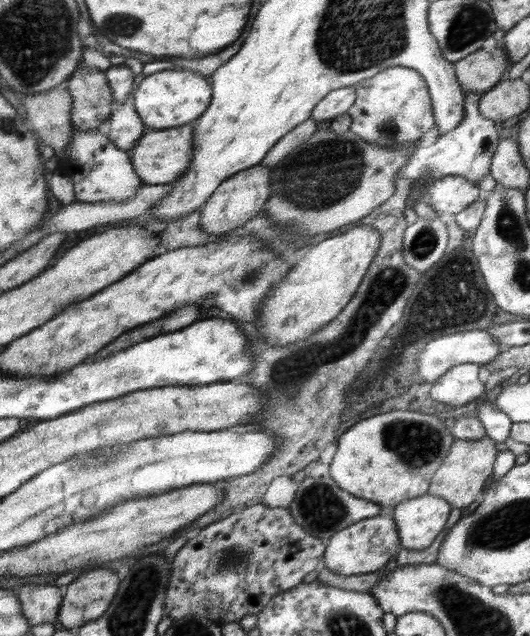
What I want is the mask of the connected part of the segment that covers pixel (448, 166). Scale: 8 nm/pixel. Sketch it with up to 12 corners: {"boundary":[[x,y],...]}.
{"boundary":[[466,94],[465,119],[393,176],[464,176],[479,187],[499,125]]}

